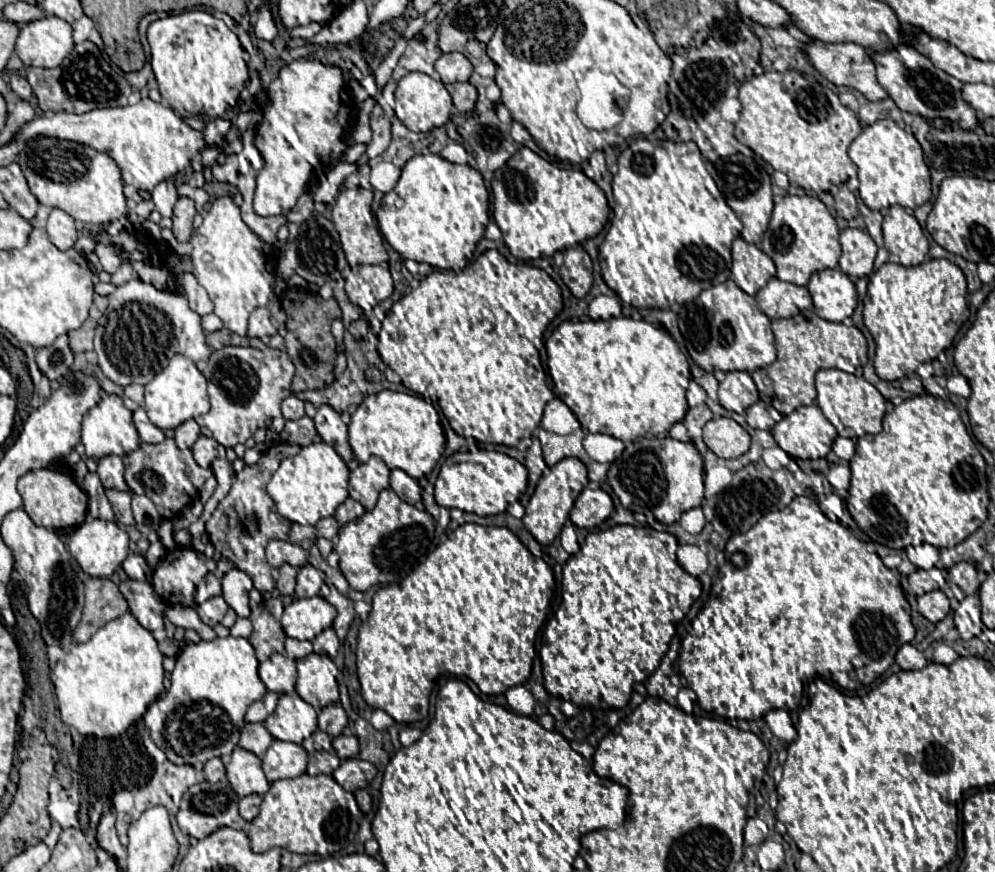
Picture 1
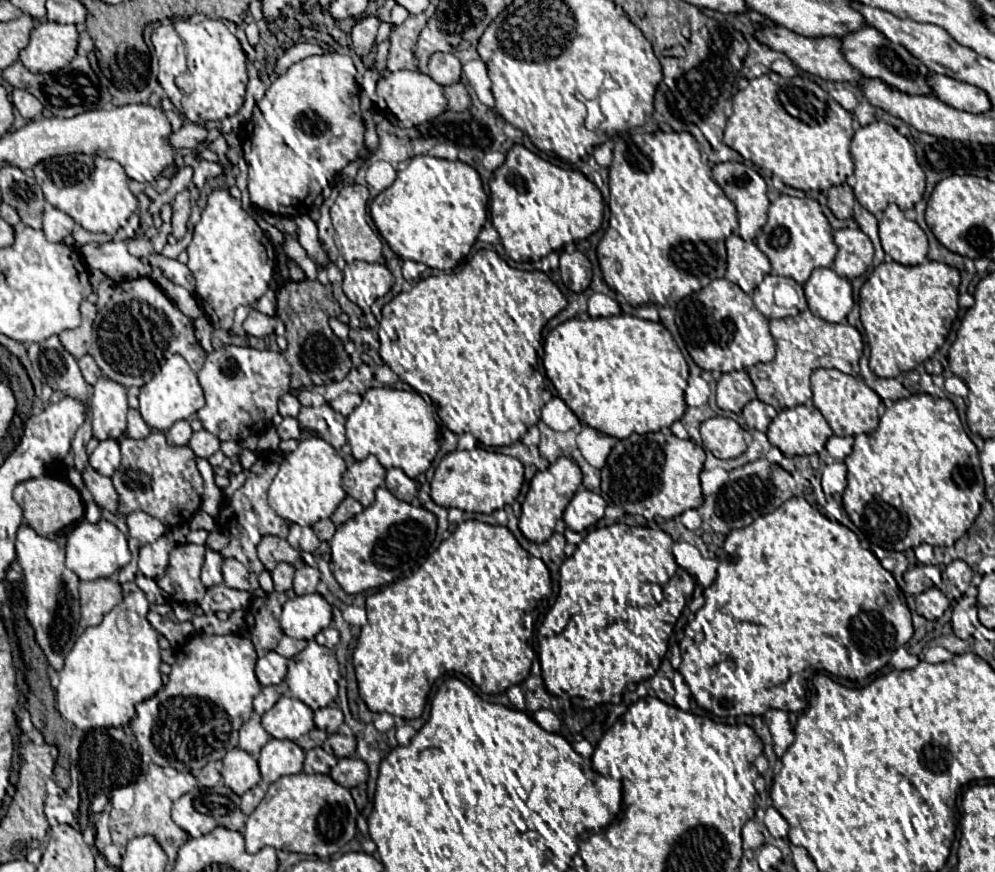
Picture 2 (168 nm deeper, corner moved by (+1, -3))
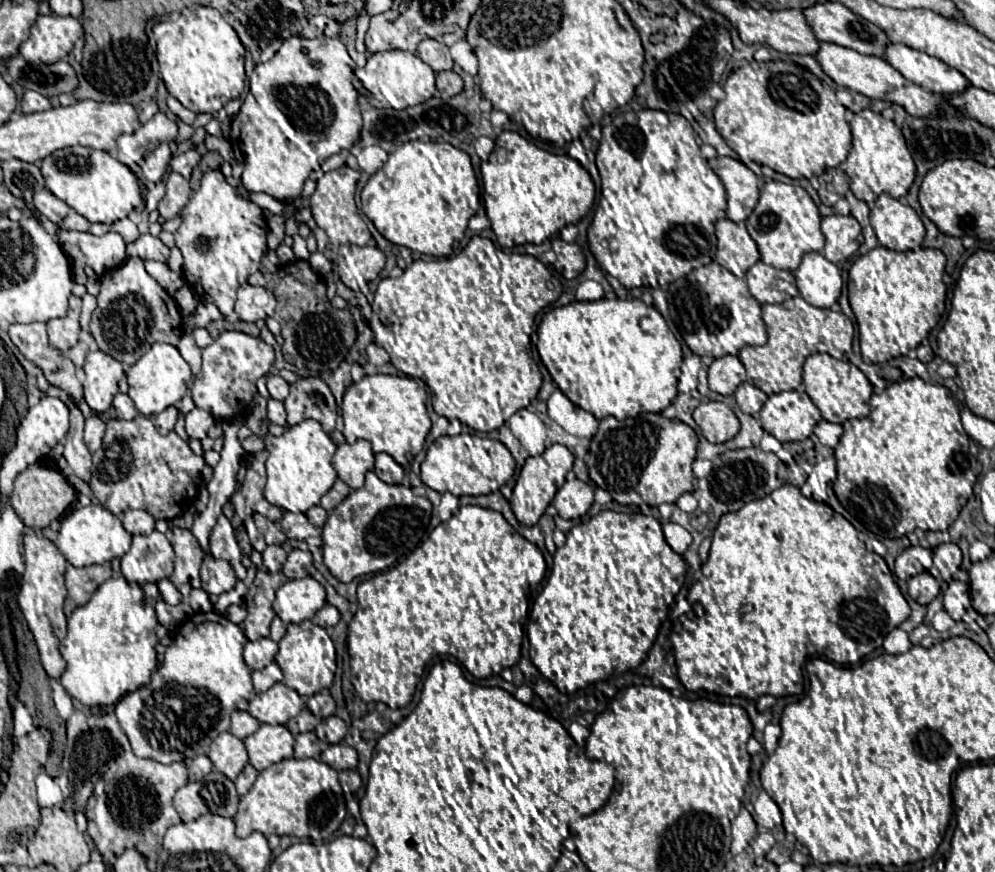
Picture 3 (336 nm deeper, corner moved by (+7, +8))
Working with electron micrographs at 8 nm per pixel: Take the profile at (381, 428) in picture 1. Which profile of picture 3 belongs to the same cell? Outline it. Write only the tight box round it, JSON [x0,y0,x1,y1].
[342,374,432,466]

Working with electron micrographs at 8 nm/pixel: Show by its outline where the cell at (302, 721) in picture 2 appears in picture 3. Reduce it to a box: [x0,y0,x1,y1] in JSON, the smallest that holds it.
[248,684,304,726]

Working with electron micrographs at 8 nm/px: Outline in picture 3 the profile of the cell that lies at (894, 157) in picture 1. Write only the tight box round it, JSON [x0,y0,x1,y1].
[844,110,916,202]

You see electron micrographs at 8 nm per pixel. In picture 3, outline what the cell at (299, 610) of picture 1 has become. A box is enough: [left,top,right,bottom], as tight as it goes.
[274,576,326,624]

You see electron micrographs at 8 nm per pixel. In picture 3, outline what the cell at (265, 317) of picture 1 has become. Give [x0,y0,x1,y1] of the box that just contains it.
[236,284,276,322]

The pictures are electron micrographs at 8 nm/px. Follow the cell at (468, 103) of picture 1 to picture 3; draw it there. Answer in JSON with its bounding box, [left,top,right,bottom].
[436,70,462,100]

